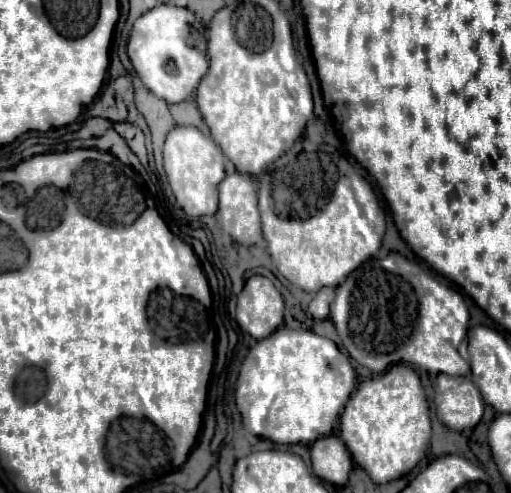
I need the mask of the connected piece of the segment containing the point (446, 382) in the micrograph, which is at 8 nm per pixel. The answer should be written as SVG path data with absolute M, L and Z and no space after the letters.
M439 375L435 383L437 419L453 431L473 429L483 417L483 397L467 377Z

